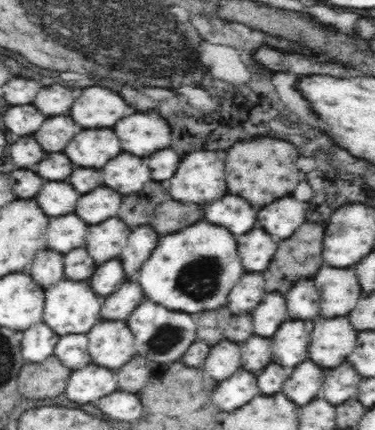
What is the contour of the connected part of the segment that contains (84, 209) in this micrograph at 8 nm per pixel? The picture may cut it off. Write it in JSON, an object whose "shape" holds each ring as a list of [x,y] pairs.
{"shape":[[[97,187],[95,191],[83,195],[75,207],[75,213],[89,225],[101,223],[109,217],[115,217],[121,205],[121,195],[107,187]]]}

